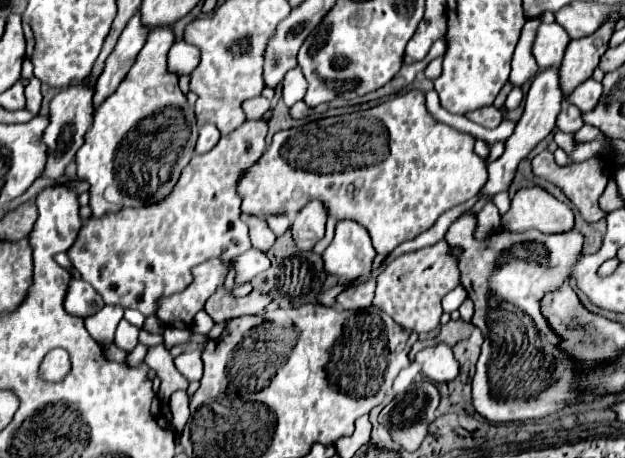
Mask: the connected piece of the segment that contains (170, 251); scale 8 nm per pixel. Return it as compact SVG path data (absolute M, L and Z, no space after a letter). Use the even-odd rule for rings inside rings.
M246 121L224 135L208 153L194 155L178 185L158 205L88 219L68 249L82 279L102 295L104 303L132 307L148 317L156 311L160 297L184 291L192 283L190 269L194 265L216 257L232 261L250 249L248 227L240 221L242 199L236 195L236 181L266 149L266 133L264 121Z

